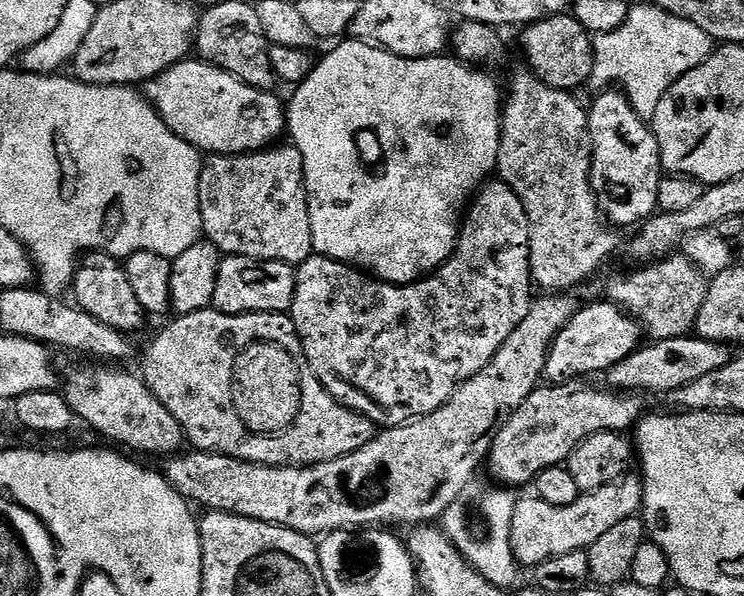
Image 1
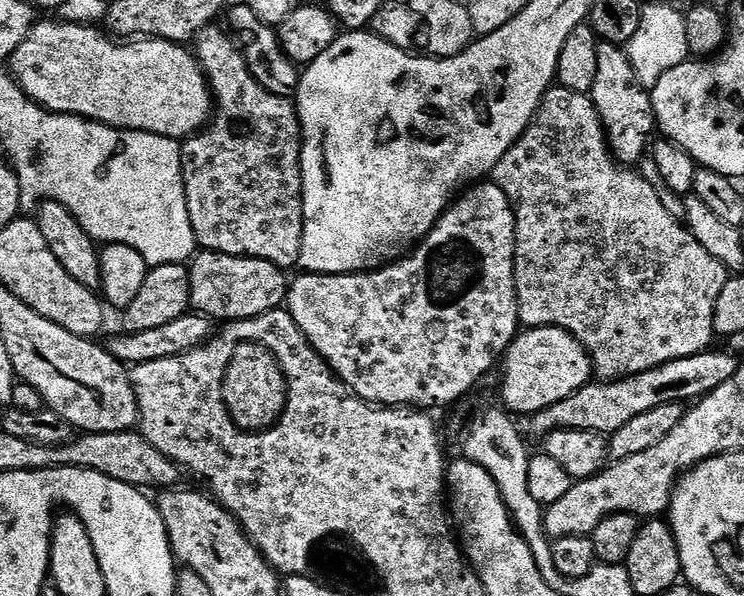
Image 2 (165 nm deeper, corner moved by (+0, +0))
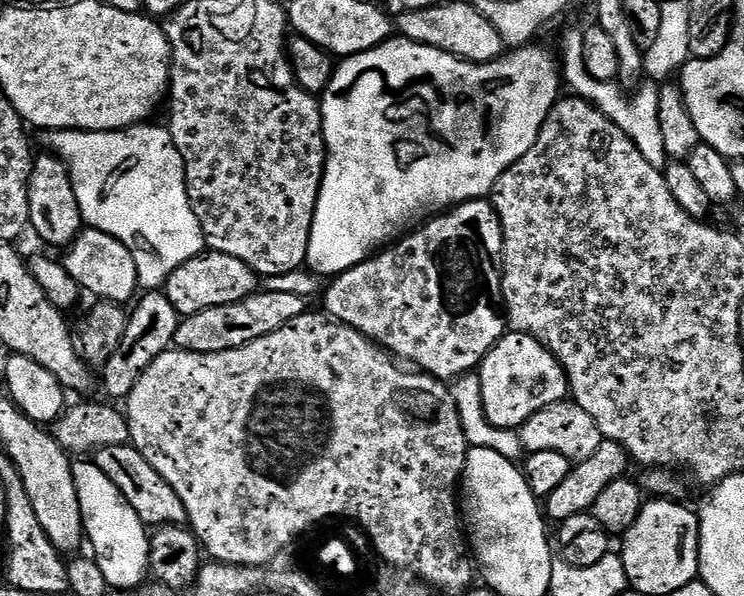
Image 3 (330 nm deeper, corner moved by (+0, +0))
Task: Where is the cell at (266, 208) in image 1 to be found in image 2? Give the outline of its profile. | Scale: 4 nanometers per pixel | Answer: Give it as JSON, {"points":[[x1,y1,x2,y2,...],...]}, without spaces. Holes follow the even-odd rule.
{"points":[[209,26,194,37,194,55,200,61,200,68,208,80,208,87,214,97,214,115,209,119,207,125,200,129,194,136,189,136,180,146,180,157,182,158,182,174,184,175,184,193,186,194,186,210,190,214,190,226,196,235,197,245,201,249,210,252,221,252,231,256,253,256,259,260,265,260,276,264,285,270,294,269,300,262,300,251,302,250,302,234,304,233,304,187,302,186,302,166,300,165,300,119,296,116,296,106,291,99,270,94,250,74,248,63,244,53,240,51,240,45,223,27]]}

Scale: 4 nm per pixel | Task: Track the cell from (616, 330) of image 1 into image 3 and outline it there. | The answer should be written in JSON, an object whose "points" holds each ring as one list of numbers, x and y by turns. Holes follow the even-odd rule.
{"points":[[509,331,492,347,478,369,482,384,482,406,491,424,519,430,538,410,561,403,569,395,564,367,532,336]]}

